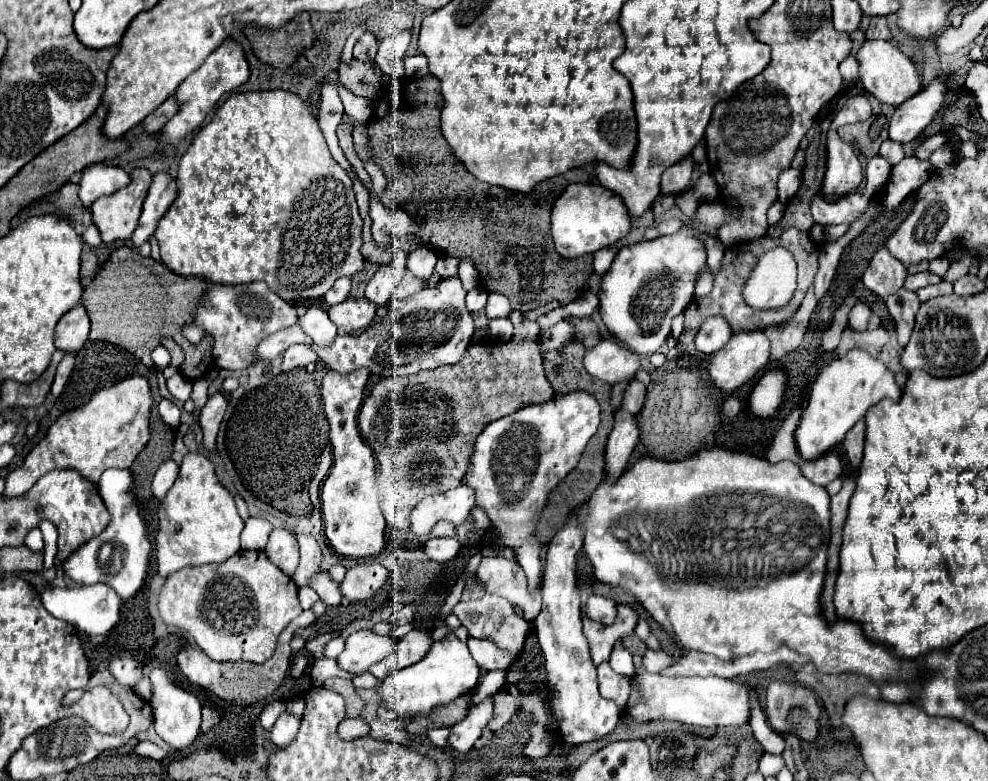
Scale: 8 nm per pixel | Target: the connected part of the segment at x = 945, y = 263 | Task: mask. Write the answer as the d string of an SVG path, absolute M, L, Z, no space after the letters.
M937 257L937 259L933 259L933 261L931 261L929 271L931 271L931 273L937 273L939 277L943 277L943 275L947 273L949 265L951 265L951 261L949 261L949 259L945 259L945 257Z

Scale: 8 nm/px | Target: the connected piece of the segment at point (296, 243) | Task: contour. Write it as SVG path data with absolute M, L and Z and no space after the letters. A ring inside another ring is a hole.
M247 91L247 93L233 93L217 111L215 117L201 127L195 135L193 143L189 145L187 153L179 161L177 173L177 199L171 203L167 213L161 217L155 237L161 249L161 261L173 271L183 277L195 275L203 277L213 283L251 283L251 281L265 281L273 293L277 293L285 301L299 301L299 299L317 299L323 297L325 291L335 283L335 279L343 275L353 275L363 269L363 255L361 255L361 217L357 211L355 195L351 191L351 181L345 169L333 159L325 137L317 125L317 119L311 115L309 105L299 99L291 91Z

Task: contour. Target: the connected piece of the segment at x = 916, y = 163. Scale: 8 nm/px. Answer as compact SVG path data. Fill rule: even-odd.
M915 155L905 157L891 171L891 179L887 183L887 193L883 199L883 209L885 211L897 209L897 205L907 197L907 193L919 189L925 183L929 173L931 173L929 159L919 159Z

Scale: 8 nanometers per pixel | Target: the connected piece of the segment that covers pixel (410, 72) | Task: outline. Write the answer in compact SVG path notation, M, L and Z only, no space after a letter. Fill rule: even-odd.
M421 53L405 57L405 75L407 77L425 77L425 75L429 75L427 59Z

